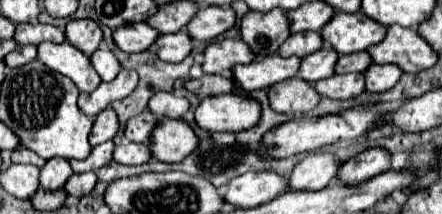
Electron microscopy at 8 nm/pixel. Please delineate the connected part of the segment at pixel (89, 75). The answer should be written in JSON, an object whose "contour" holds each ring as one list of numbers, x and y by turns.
{"contour":[[64,41,62,45,56,43,40,43,38,45,38,59,56,73,70,77,80,91,94,91,100,85,100,77,90,63,90,57,84,55,80,49,72,47,72,43]]}

